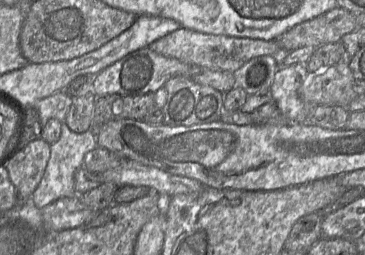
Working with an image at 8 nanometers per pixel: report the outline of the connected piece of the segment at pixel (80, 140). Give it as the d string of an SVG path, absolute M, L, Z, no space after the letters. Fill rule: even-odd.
M61 122L61 136L57 142L50 145L50 157L44 175L31 195L34 205L42 209L60 198L76 196L75 173L83 167L85 155L97 147L96 134L93 134L91 130L76 133L66 122Z

